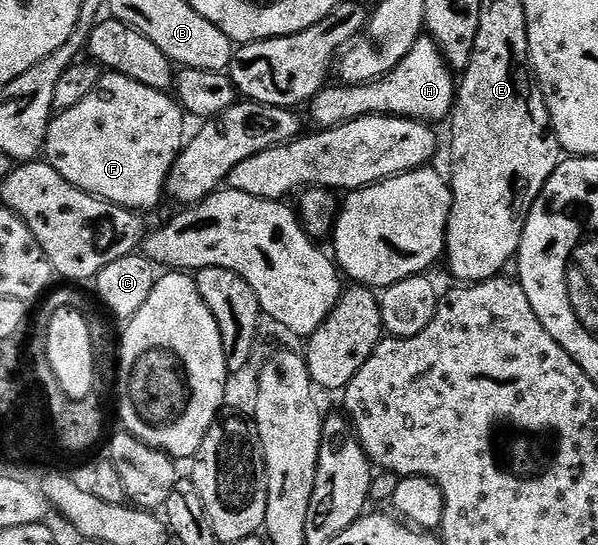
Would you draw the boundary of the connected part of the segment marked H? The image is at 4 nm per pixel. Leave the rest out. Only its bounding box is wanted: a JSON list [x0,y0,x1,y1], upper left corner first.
[308,37,456,128]

